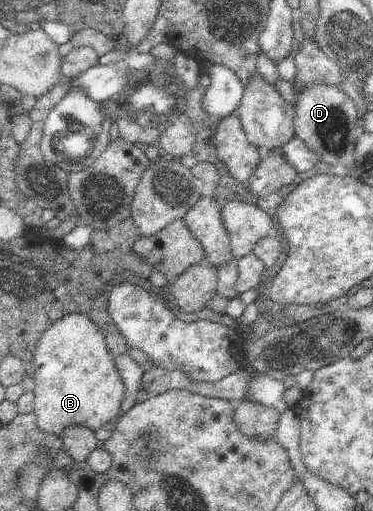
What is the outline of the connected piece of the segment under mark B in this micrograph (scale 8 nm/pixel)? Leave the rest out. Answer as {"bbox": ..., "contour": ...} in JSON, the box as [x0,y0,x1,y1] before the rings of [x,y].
{"bbox":[29,313,126,443],"contour":[[[71,313],[51,325],[36,342],[29,372],[35,379],[34,414],[37,426],[49,440],[58,443],[63,431],[72,426],[86,426],[97,432],[108,422],[115,421],[126,391],[125,383],[116,369],[114,357],[105,347],[101,329],[90,319],[89,314]]]}

